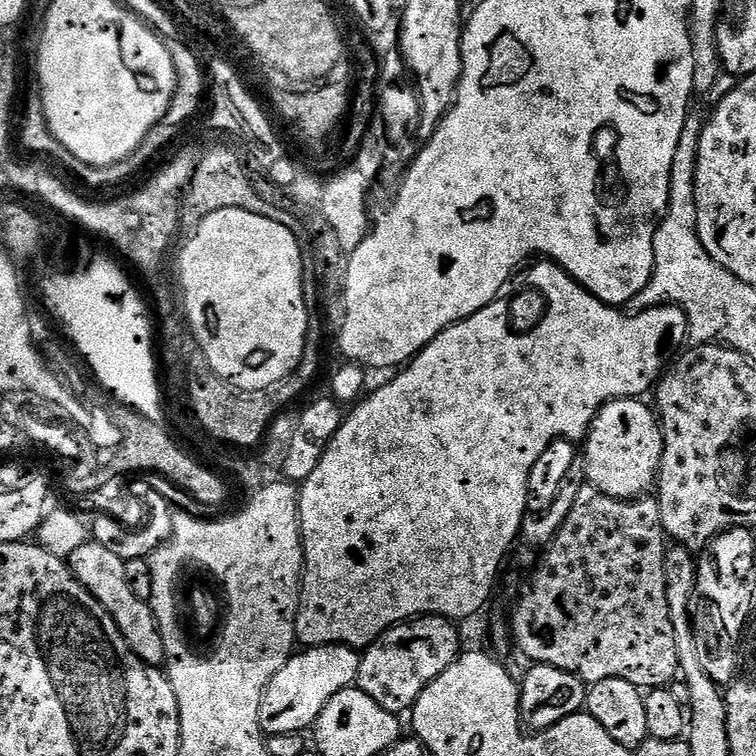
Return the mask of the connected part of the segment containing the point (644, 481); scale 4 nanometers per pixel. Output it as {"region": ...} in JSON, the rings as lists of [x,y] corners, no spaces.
{"region":[[[640,398],[611,400],[596,415],[583,441],[582,459],[587,483],[610,498],[634,500],[643,497],[647,493],[644,491],[657,483],[664,457],[664,430],[657,413],[651,407],[648,409],[644,402]]]}

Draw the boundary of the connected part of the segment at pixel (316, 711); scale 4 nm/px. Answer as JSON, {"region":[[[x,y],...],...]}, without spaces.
{"region":[[[318,644],[300,651],[288,659],[278,674],[274,674],[270,686],[264,692],[260,728],[268,736],[303,733],[304,728],[311,729],[322,714],[326,702],[330,702],[334,694],[356,684],[361,653],[355,647],[347,644]]]}

